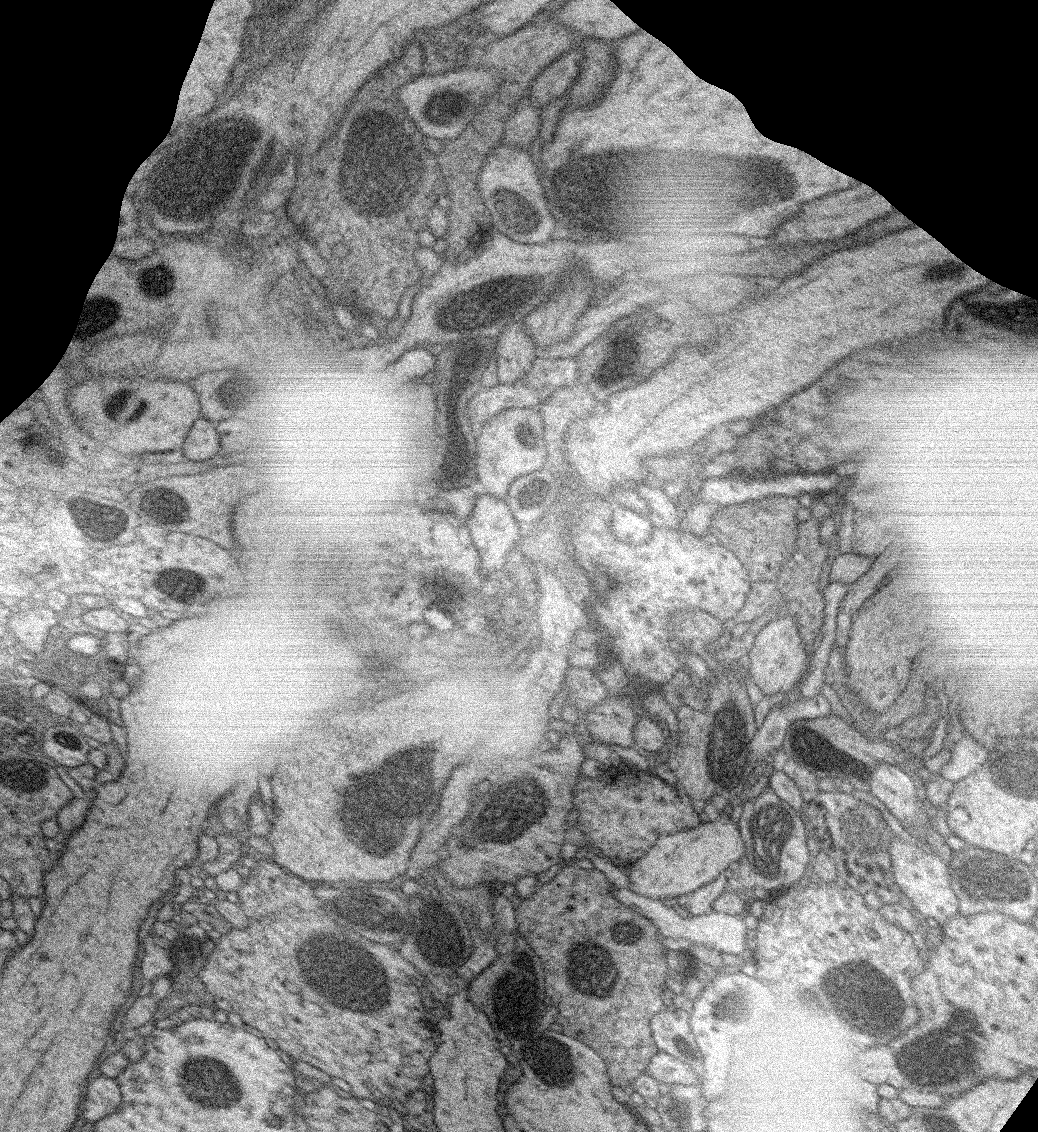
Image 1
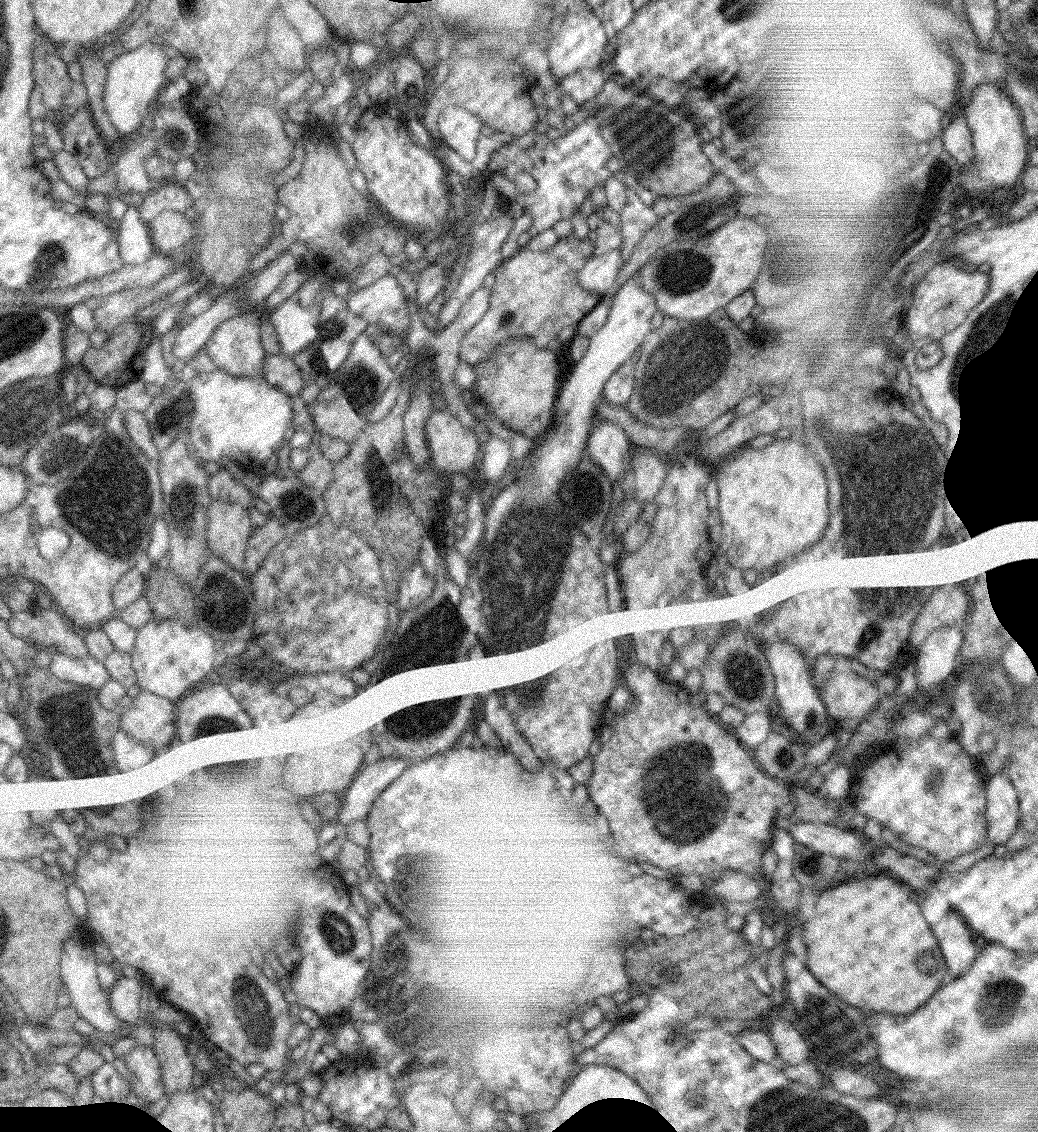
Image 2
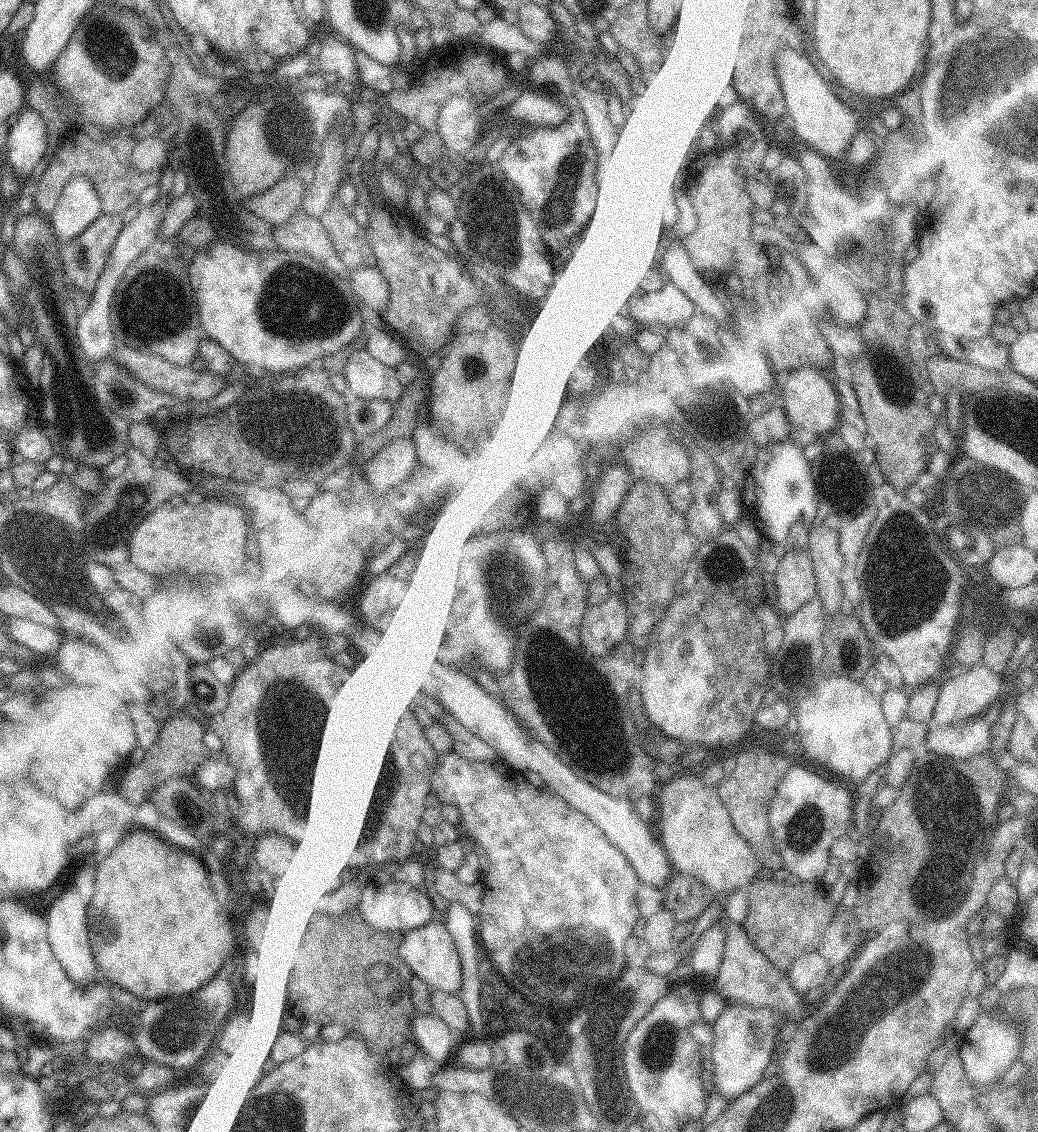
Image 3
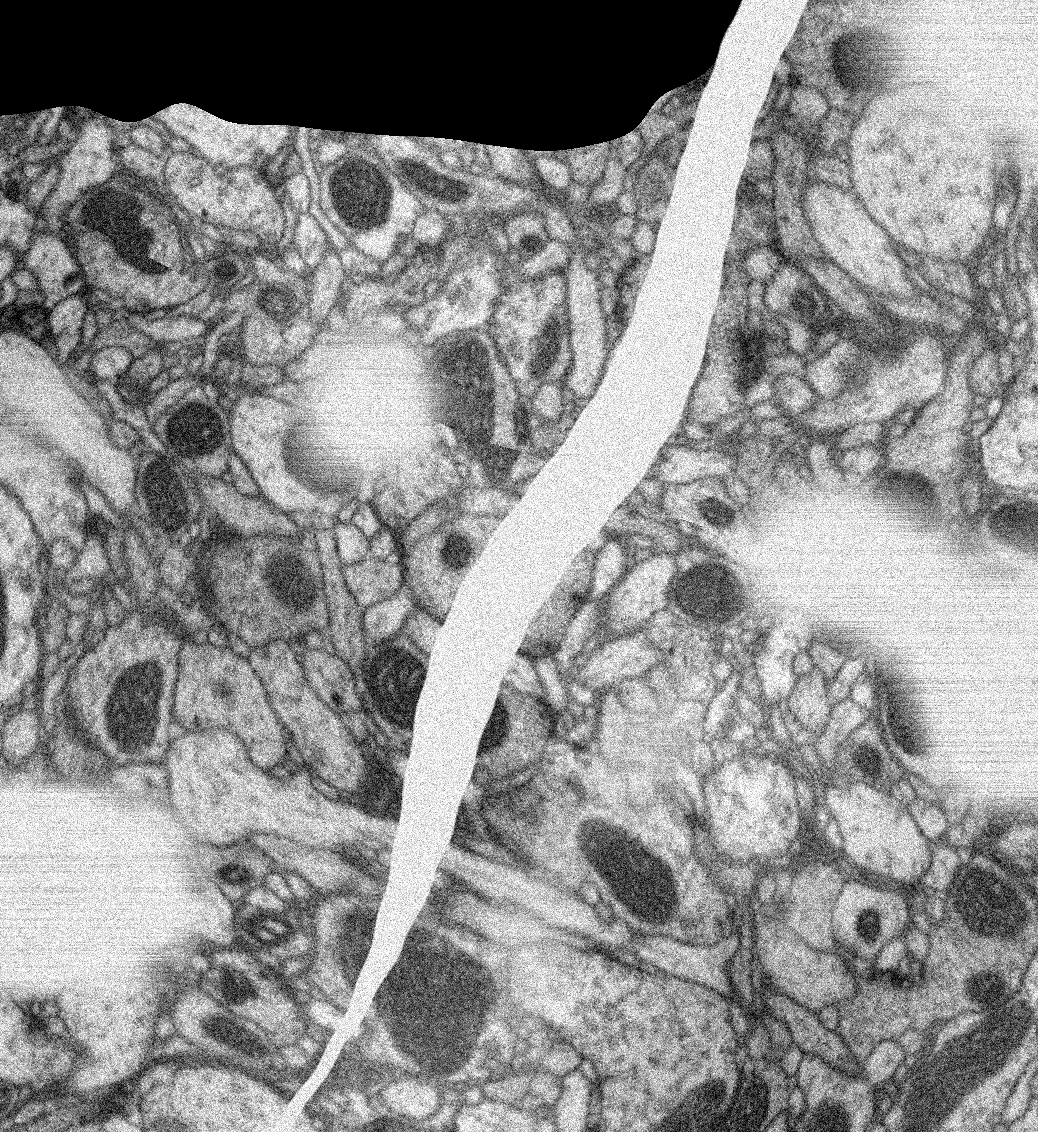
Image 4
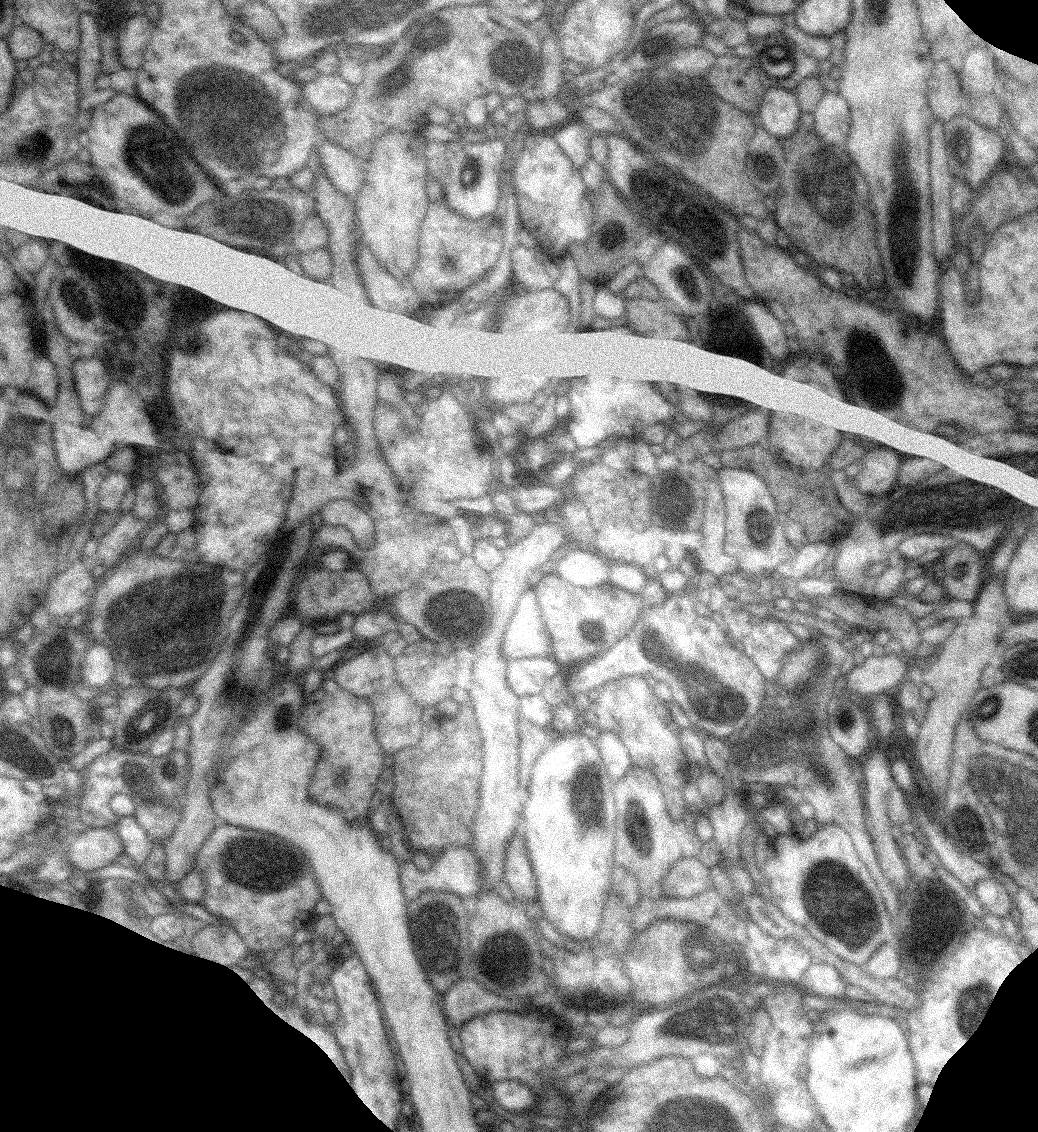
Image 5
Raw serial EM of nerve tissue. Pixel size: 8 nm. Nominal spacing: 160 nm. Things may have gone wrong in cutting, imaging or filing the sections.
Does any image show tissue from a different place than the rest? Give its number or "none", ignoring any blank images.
1

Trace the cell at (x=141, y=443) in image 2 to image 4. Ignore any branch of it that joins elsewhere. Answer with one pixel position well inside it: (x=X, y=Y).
(x=852, y=670)

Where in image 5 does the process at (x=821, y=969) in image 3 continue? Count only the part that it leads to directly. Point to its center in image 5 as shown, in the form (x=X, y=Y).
(x=329, y=92)

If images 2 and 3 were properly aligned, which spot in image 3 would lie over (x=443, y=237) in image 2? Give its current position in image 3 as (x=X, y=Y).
(x=525, y=231)

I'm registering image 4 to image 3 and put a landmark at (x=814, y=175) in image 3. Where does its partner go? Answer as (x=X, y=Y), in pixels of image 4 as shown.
(x=899, y=347)

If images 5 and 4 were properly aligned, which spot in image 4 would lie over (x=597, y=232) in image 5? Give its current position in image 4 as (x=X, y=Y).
(x=856, y=764)

